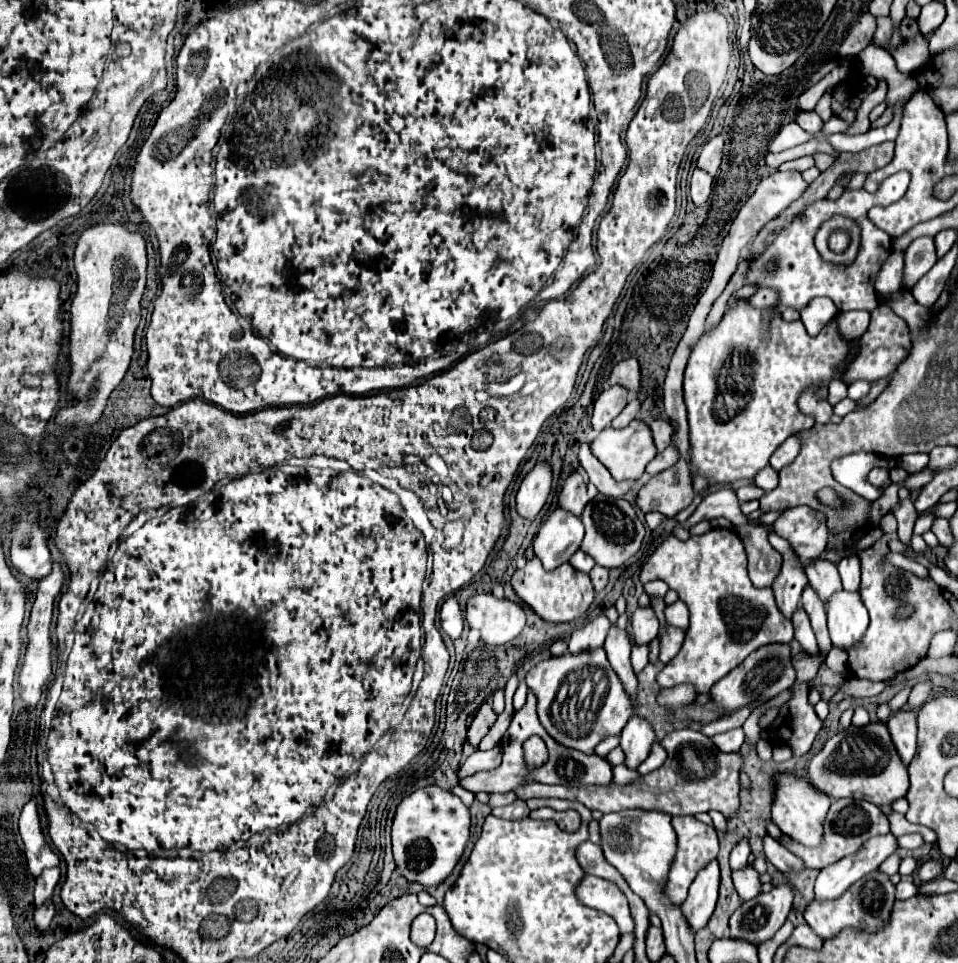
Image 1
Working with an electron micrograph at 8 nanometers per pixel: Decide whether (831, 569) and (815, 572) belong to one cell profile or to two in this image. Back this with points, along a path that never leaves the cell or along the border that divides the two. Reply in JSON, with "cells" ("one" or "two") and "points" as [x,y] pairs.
{"cells":"one","points":[[822,576]]}

